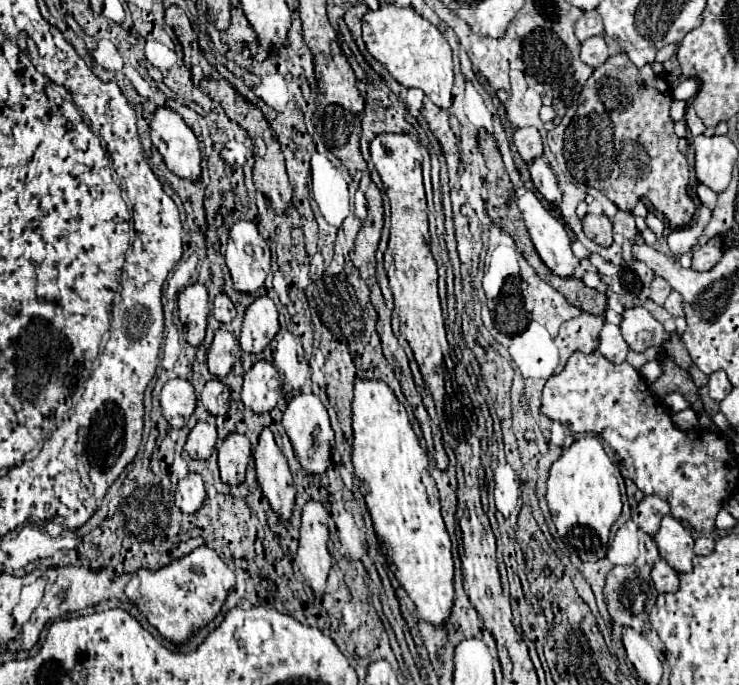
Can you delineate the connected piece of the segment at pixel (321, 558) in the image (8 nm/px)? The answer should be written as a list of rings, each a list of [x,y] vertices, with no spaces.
[[[309,501],[303,507],[297,565],[315,595],[325,593],[325,583],[331,569],[331,555],[327,549],[329,541],[327,519],[329,513],[321,503]]]

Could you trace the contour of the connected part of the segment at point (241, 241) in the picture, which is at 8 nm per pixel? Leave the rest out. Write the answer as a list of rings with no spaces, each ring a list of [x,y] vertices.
[[[237,221],[231,227],[225,259],[239,293],[255,293],[271,273],[269,245],[251,221]]]

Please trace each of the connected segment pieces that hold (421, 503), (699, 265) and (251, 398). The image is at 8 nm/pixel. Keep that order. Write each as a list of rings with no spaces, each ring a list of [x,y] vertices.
[[[369,379],[355,383],[353,437],[351,461],[361,481],[359,491],[365,497],[377,537],[389,547],[397,565],[395,577],[413,599],[417,615],[443,627],[455,601],[451,539],[439,511],[435,481],[427,471],[427,453],[411,429],[405,407],[385,383]]]
[[[699,245],[693,249],[693,269],[695,271],[709,271],[711,267],[715,267],[721,259],[723,251],[717,245]]]
[[[257,361],[251,371],[245,375],[243,381],[243,391],[241,391],[241,399],[245,403],[245,407],[253,409],[255,413],[267,413],[271,411],[279,397],[281,397],[281,375],[277,373],[277,369],[267,363],[267,361]]]

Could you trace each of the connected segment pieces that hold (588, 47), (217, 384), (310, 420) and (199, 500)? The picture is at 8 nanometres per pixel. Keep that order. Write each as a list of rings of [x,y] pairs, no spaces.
[[[601,35],[587,39],[583,43],[583,47],[581,47],[581,61],[587,63],[593,69],[599,67],[599,65],[603,65],[607,61],[607,57],[609,57],[609,47],[603,41]]]
[[[213,377],[211,381],[207,381],[201,393],[201,403],[213,417],[221,417],[229,411],[229,399],[231,399],[229,395],[231,395],[229,387],[223,385],[217,377]]]
[[[313,393],[293,397],[287,405],[285,415],[283,415],[283,427],[285,427],[285,433],[291,439],[291,445],[295,449],[295,455],[297,455],[301,467],[307,473],[319,475],[331,465],[331,449],[335,445],[335,439],[333,439],[333,429],[329,425],[327,409],[319,401],[319,397],[315,397]]]
[[[189,473],[183,481],[179,481],[177,491],[175,491],[175,505],[183,511],[183,513],[195,513],[201,509],[203,501],[205,501],[205,487],[203,487],[203,479],[199,473]]]

